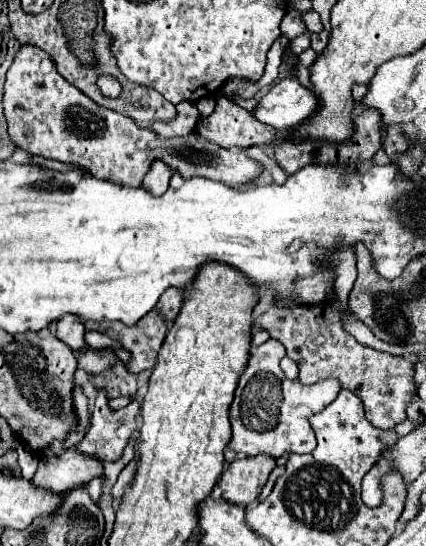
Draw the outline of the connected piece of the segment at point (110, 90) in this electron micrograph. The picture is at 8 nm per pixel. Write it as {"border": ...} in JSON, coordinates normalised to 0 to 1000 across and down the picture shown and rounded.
{"border":[[[232,136],[232,139],[228,139],[228,158],[232,158],[232,165],[237,165],[246,176],[256,176],[256,179],[284,176],[284,154],[275,150],[275,143],[265,143],[265,139],[256,139],[256,136]]]}

